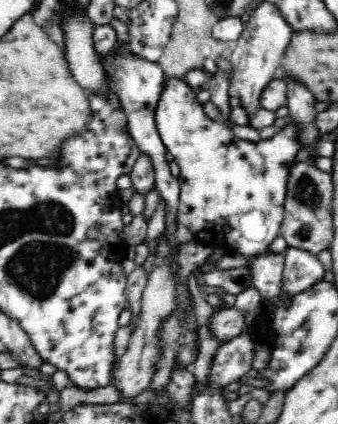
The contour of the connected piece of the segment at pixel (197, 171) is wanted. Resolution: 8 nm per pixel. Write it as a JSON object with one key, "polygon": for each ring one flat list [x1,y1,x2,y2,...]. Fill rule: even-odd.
{"polygon":[[166,75,164,86,157,100,155,126,162,144,180,170,179,224,191,230,194,240,209,247,216,246,216,240,224,240,228,246,240,250,246,256,261,253,281,229,290,168,294,168,298,162,297,154,303,148,300,125,290,119,269,139,259,143,246,142,238,138,228,125,210,119,202,110,202,103,196,99,197,90,183,79]]}

